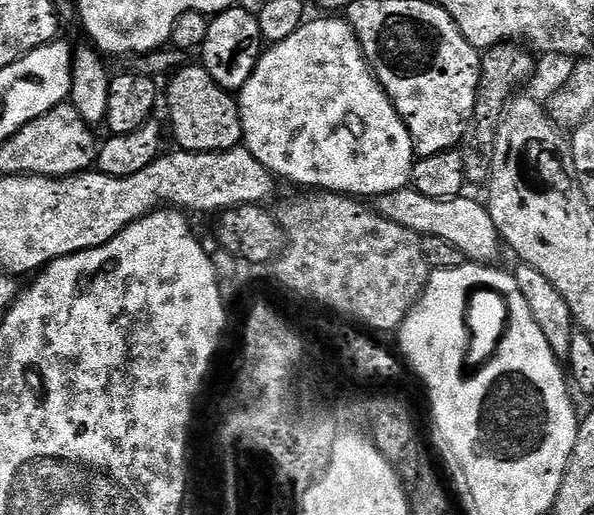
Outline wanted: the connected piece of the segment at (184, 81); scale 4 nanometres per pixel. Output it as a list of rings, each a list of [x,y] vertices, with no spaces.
[[[195,64],[178,70],[168,85],[168,121],[172,124],[172,137],[185,153],[221,153],[237,148],[244,139],[239,100],[229,90],[218,87],[218,83],[214,83],[214,79],[210,79],[204,70],[203,64]]]

